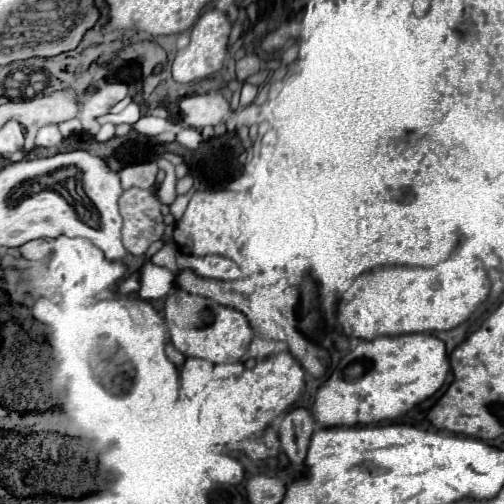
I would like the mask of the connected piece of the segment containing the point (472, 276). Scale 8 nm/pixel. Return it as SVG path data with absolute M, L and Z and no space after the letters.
M452 256L436 266L382 266L360 276L362 310L350 310L350 288L338 298L336 320L348 338L372 340L376 336L418 334L450 330L464 322L486 300L490 280L478 258Z

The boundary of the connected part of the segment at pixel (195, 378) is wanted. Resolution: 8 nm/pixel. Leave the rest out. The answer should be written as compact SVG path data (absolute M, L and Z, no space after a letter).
M186 358L184 366L180 368L180 384L182 384L184 394L192 396L198 390L202 390L208 384L208 380L210 380L212 368L214 368L214 364L208 362L208 360Z

